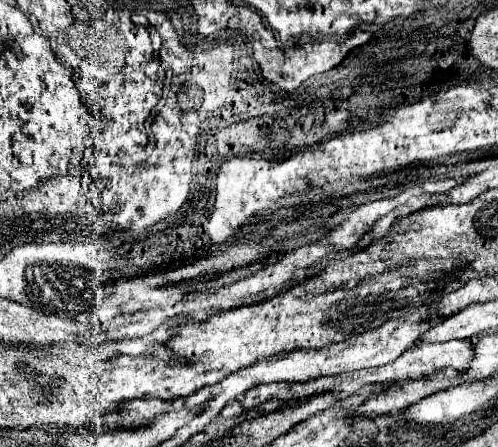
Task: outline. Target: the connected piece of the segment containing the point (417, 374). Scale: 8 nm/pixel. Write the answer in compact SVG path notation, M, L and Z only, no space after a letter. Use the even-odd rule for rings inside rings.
M452 340L452 342L418 342L412 348L408 348L404 354L400 354L400 358L396 358L396 362L390 362L388 366L380 366L380 368L368 368L368 370L356 370L352 374L354 378L354 392L366 384L390 384L390 382L400 382L400 380L418 380L424 378L428 374L446 370L446 368L454 368L454 370L466 370L468 364L472 360L472 348L470 342L466 340Z

